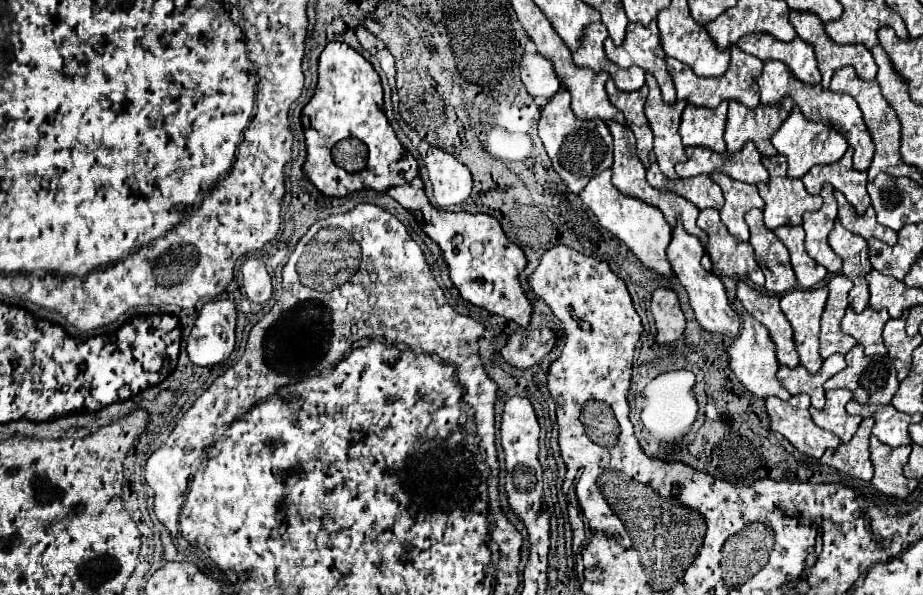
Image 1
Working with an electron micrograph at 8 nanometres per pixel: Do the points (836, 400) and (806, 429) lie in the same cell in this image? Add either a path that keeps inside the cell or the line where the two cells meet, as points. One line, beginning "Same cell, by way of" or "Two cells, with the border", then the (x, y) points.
Two cells, with the border (811, 406), (810, 414), (813, 421), (821, 429), (826, 429), (837, 435), (842, 442)

